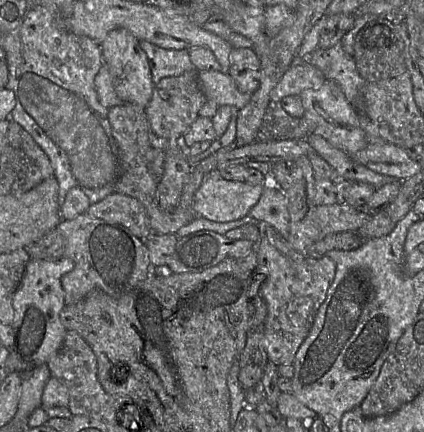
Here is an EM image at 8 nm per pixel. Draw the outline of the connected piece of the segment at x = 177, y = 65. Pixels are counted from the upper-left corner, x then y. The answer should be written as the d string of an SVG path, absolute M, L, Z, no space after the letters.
M140 40L140 47L148 56L154 84L162 78L196 70L186 49L164 49L147 40Z

